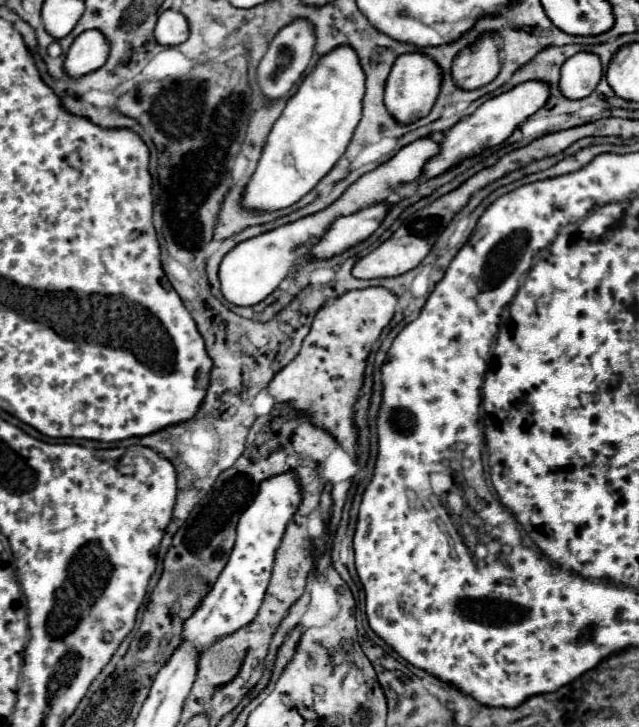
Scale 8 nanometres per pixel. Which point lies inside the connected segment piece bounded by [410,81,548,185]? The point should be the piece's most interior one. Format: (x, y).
(494, 121)

